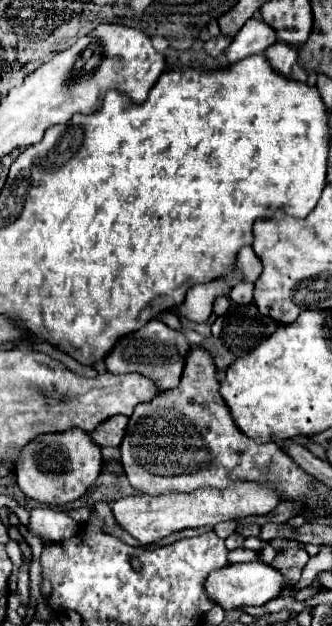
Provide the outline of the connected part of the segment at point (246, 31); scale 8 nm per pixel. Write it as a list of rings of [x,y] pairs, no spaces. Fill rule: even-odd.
[[[249,18],[243,28],[237,32],[237,36],[231,40],[229,48],[225,50],[225,56],[229,64],[243,60],[251,54],[261,54],[269,44],[277,42],[275,28],[271,28],[265,20]]]

